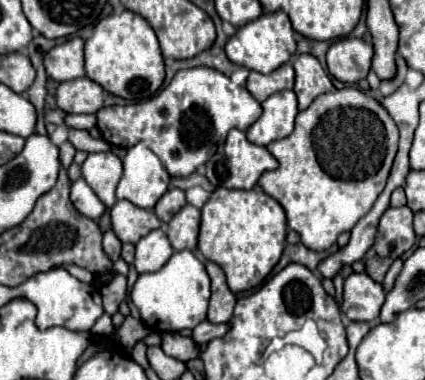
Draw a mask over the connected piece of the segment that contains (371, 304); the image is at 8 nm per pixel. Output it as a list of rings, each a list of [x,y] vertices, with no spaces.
[[[350,274],[344,282],[344,304],[342,310],[350,320],[368,322],[376,320],[384,304],[386,290],[380,282],[364,274]]]

